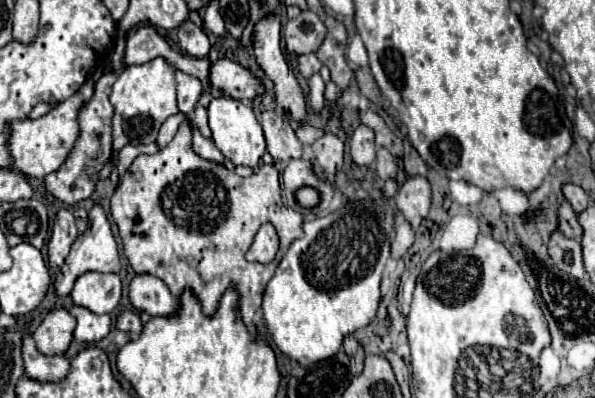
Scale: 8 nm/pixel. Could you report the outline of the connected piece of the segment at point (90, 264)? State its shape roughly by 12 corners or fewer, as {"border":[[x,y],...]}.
{"border":[[101,206],[55,278],[59,298],[91,270],[119,272],[119,250]]}

